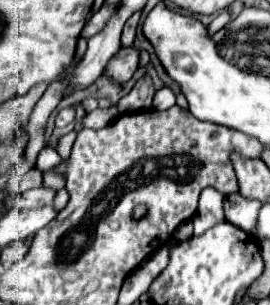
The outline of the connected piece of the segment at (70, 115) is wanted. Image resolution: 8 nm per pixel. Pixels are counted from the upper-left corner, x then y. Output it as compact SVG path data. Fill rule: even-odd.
M64 108L64 110L60 110L58 116L56 116L56 126L58 126L58 128L64 128L64 126L72 124L74 118L76 118L76 110L74 110L74 108Z

